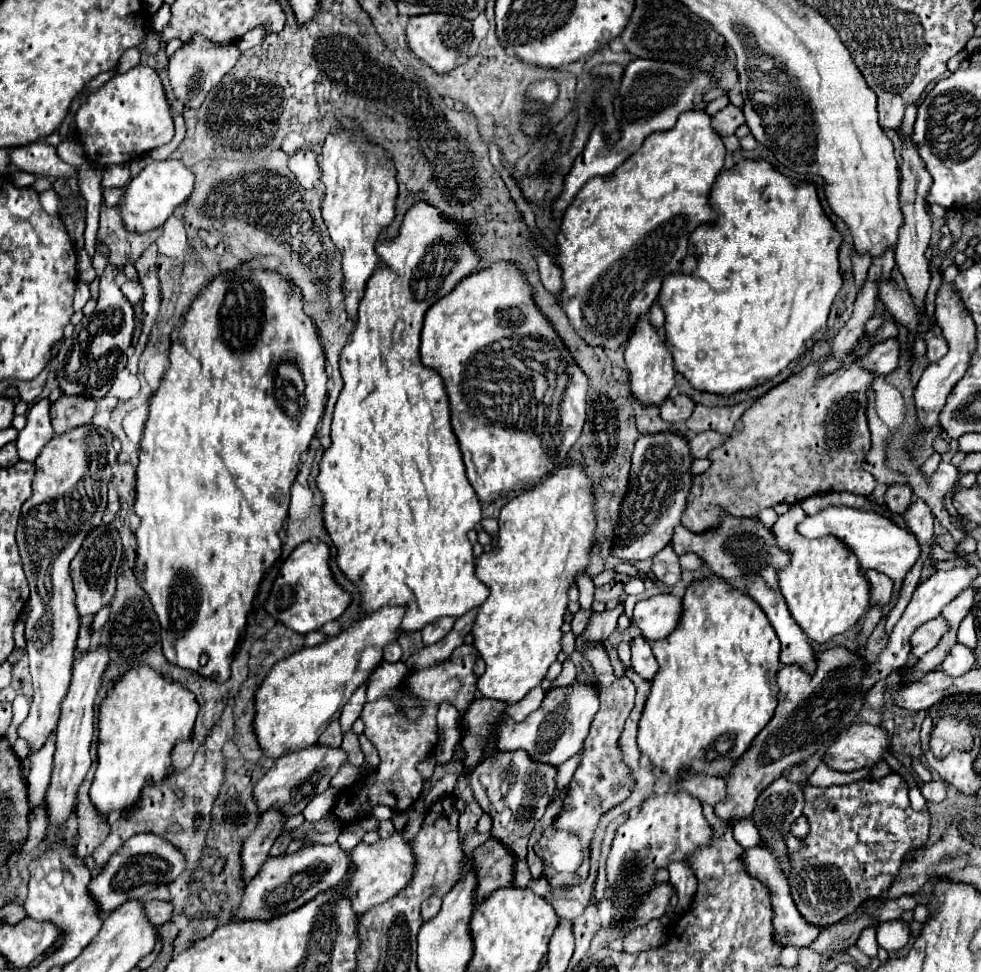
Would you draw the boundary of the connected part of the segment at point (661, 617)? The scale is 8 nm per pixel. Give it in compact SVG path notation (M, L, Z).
M654 595L640 599L634 607L634 617L638 617L636 627L648 641L658 641L668 637L680 621L682 601L674 595Z

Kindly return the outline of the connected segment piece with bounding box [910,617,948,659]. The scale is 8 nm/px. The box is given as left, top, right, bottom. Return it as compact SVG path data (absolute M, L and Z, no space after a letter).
M936 617L928 623L924 623L922 627L918 627L914 633L912 633L912 639L910 639L910 649L912 653L920 659L922 655L926 655L930 649L936 647L936 643L940 641L940 637L948 631L948 623L944 621L944 617Z

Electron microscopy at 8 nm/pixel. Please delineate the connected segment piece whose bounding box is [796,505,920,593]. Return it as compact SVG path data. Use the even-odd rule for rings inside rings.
M828 505L814 515L806 515L804 521L796 525L796 531L808 539L818 539L826 535L840 539L856 555L862 569L874 569L888 575L894 581L894 593L900 591L906 573L920 557L920 545L912 533L900 529L896 523L874 511L854 509L846 505Z

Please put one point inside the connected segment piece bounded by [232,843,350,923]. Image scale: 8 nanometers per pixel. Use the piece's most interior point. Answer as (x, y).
(283, 884)

